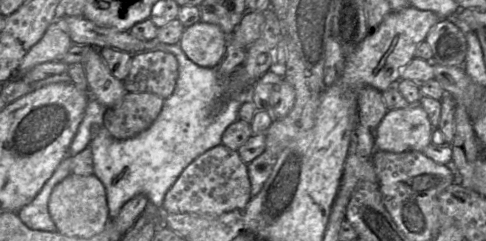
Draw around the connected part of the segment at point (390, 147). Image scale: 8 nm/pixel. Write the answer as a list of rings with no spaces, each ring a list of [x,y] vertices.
[[[420,104],[389,110],[374,132],[375,151],[422,151],[432,142],[434,129]]]

